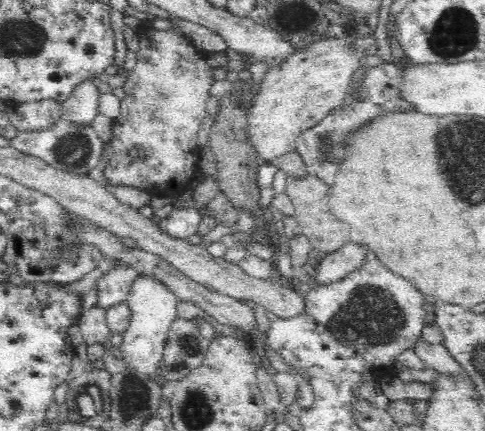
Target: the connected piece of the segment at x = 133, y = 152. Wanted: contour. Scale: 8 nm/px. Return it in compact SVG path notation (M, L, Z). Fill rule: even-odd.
M145 23L140 26L138 32L141 35L140 50L136 53L137 63L130 72L127 81L124 83L123 90L126 96L121 100L121 107L119 108L119 115L113 118L112 123L112 137L111 137L111 151L109 163L103 170L105 178L111 183L117 185L135 186L140 190L151 193L153 196L167 195L169 197L182 196L192 182L196 182L200 178L199 170L199 146L198 146L198 130L200 130L200 124L207 115L206 102L210 96L209 90L215 81L211 71L213 68L209 66L206 60L202 60L202 56L198 53L199 50L190 43L190 40L183 35L182 32L177 30L161 31L154 29L152 25Z

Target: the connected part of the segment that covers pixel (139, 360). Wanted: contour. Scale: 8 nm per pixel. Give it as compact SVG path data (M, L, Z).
M140 275L133 285L127 304L131 311L131 320L129 328L122 334L121 353L129 367L144 372L156 380L153 372L158 366L159 360L163 357L170 325L178 318L178 297L170 289L166 289L166 286L162 283L146 277L146 275Z

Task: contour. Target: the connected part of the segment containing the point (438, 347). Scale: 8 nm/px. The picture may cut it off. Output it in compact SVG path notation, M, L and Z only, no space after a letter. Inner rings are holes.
M424 338L416 341L415 353L426 364L444 373L456 373L456 375L465 375L460 363L450 354L450 351L444 344L426 342Z

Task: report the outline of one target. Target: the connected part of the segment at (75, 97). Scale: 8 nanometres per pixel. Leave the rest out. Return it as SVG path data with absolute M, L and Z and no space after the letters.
M95 80L78 84L72 96L61 103L61 119L76 126L91 126L98 112L99 94Z

